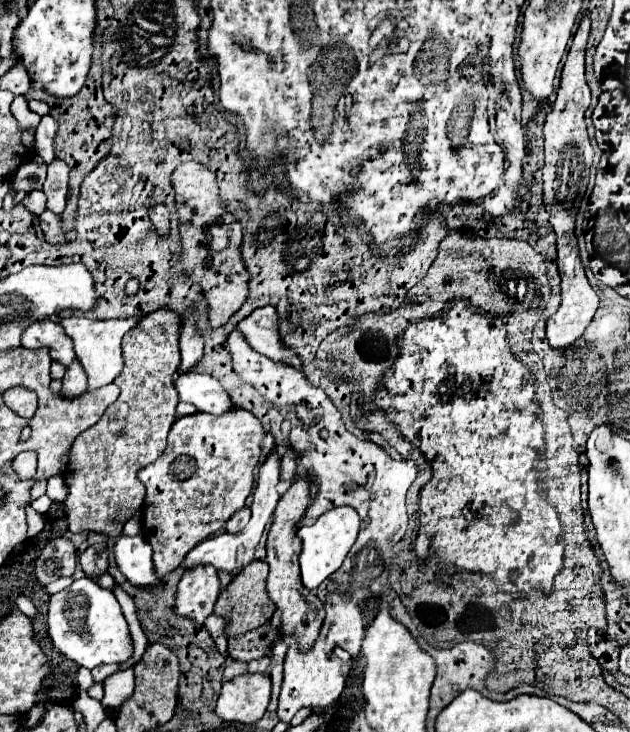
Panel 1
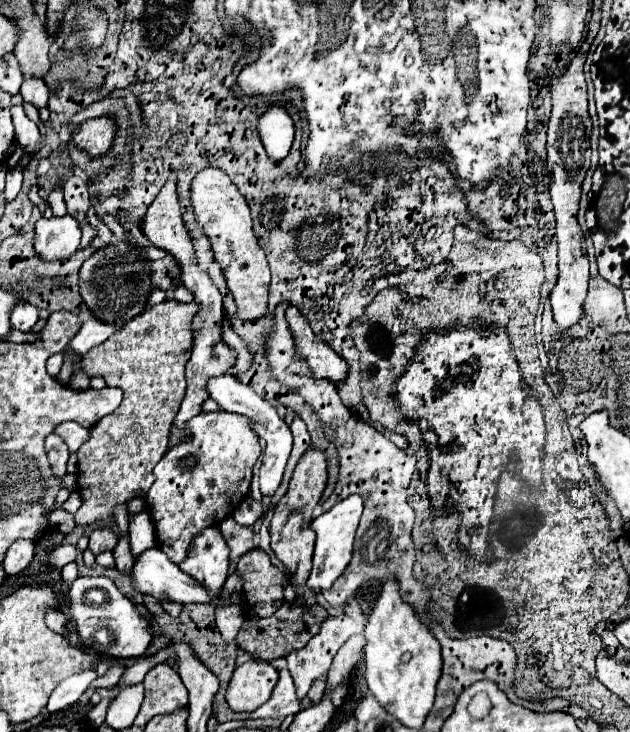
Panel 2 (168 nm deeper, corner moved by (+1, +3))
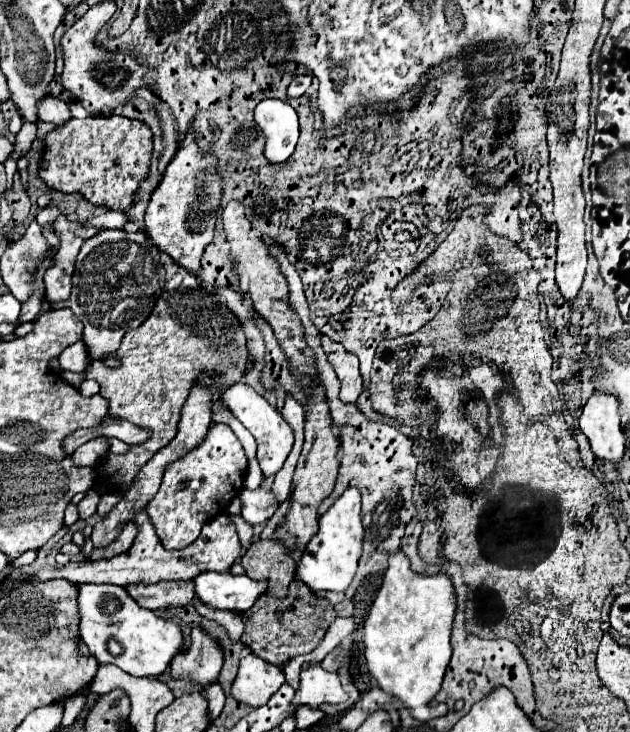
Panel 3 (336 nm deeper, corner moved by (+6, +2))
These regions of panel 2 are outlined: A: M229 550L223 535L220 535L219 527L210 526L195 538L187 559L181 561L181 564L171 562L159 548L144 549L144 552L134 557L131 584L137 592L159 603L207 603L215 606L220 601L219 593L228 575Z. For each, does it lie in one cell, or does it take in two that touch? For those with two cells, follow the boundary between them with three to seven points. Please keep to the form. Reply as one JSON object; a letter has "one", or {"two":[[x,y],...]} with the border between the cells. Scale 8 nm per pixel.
{"A":{"two":[[178,565],[209,596],[218,594]]}}

